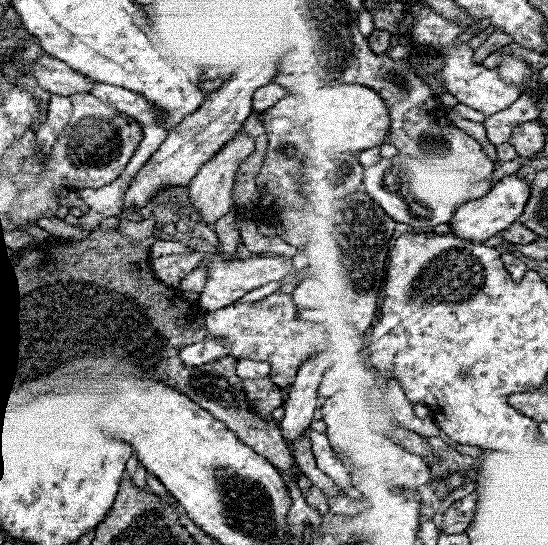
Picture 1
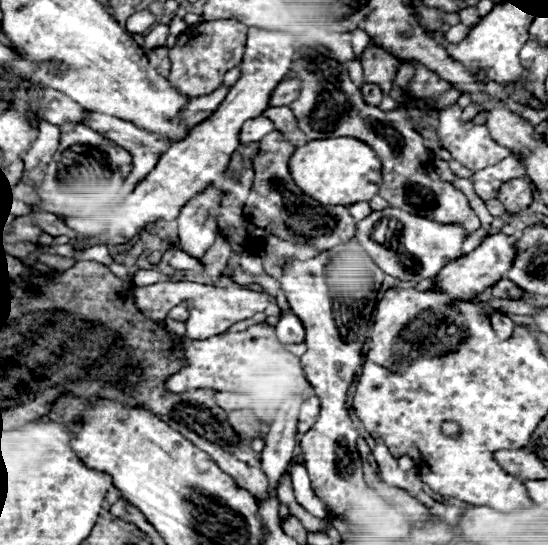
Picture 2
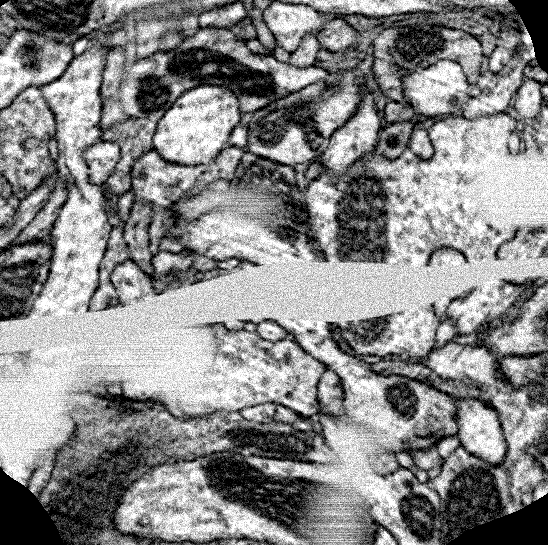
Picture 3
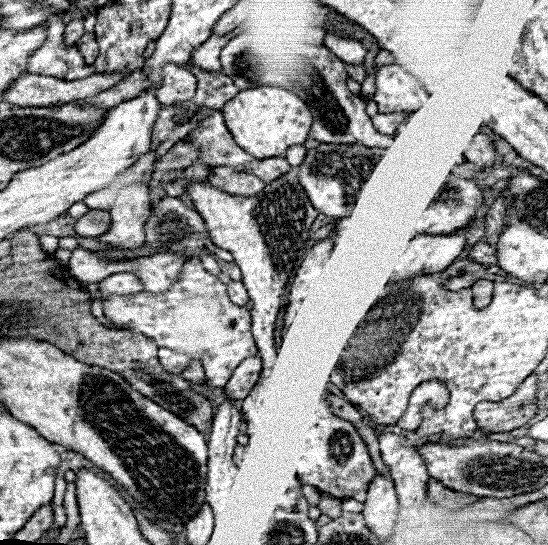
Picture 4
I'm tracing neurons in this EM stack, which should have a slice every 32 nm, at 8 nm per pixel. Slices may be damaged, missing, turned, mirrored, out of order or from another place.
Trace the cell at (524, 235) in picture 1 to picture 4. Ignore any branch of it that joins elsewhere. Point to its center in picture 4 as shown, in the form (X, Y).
(482, 253)

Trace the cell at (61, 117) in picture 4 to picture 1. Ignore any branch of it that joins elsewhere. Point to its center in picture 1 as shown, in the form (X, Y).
(93, 150)

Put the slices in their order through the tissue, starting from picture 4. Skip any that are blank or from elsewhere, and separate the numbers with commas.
4, 3, 2, 1

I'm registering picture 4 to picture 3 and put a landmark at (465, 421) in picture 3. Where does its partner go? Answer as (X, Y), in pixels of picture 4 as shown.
(376, 498)

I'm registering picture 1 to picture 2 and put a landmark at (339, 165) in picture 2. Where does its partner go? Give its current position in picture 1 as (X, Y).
(346, 113)

